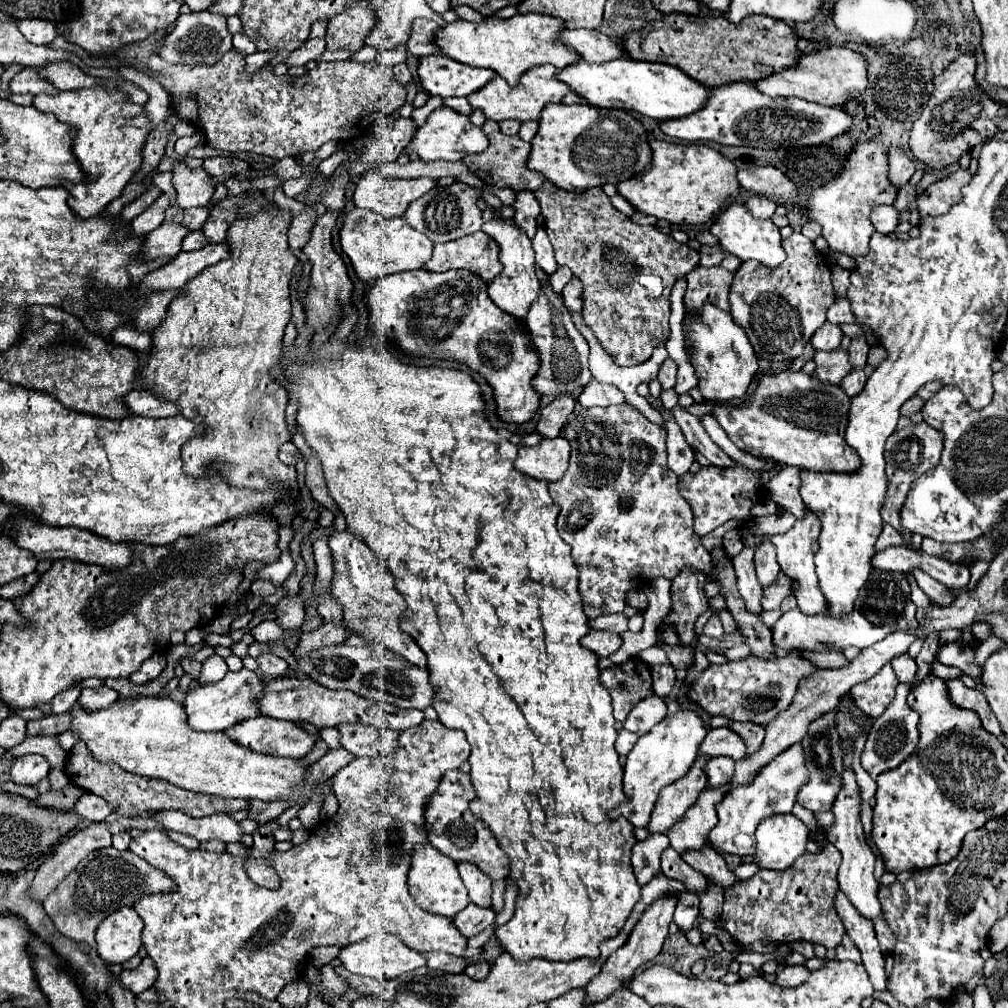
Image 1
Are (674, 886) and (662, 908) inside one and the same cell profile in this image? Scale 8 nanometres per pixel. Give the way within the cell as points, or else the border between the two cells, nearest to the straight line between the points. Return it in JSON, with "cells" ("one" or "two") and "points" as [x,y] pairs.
{"cells":"two","points":[[638,922],[639,919],[643,916],[643,913],[646,910],[648,910],[648,908],[657,899],[660,899],[664,896],[678,896]]}

